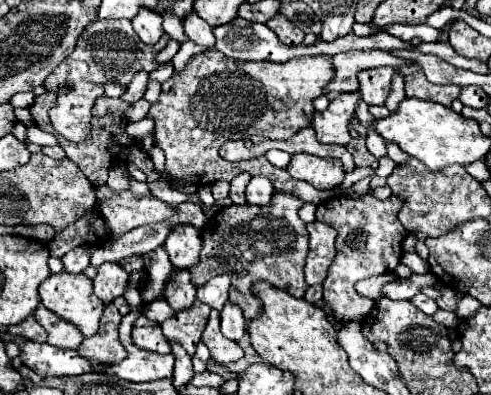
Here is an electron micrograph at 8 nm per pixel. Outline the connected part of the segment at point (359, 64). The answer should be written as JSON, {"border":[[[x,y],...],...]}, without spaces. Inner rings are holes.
{"border":[[[371,49],[371,51],[347,51],[339,53],[333,57],[335,65],[335,79],[329,83],[327,91],[337,91],[337,93],[349,93],[349,91],[359,91],[359,79],[357,75],[361,69],[373,69],[373,67],[393,67],[393,69],[403,69],[413,65],[415,61],[395,57],[389,51],[381,49]]]}

